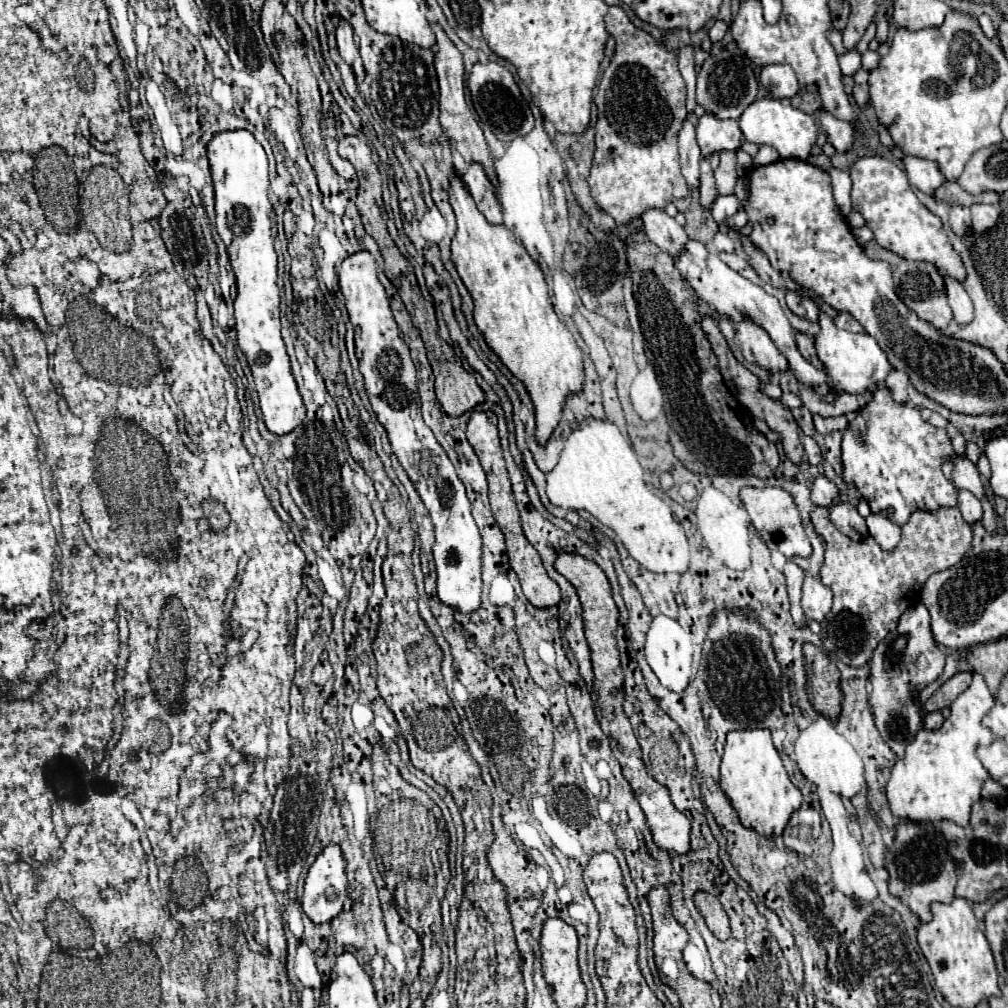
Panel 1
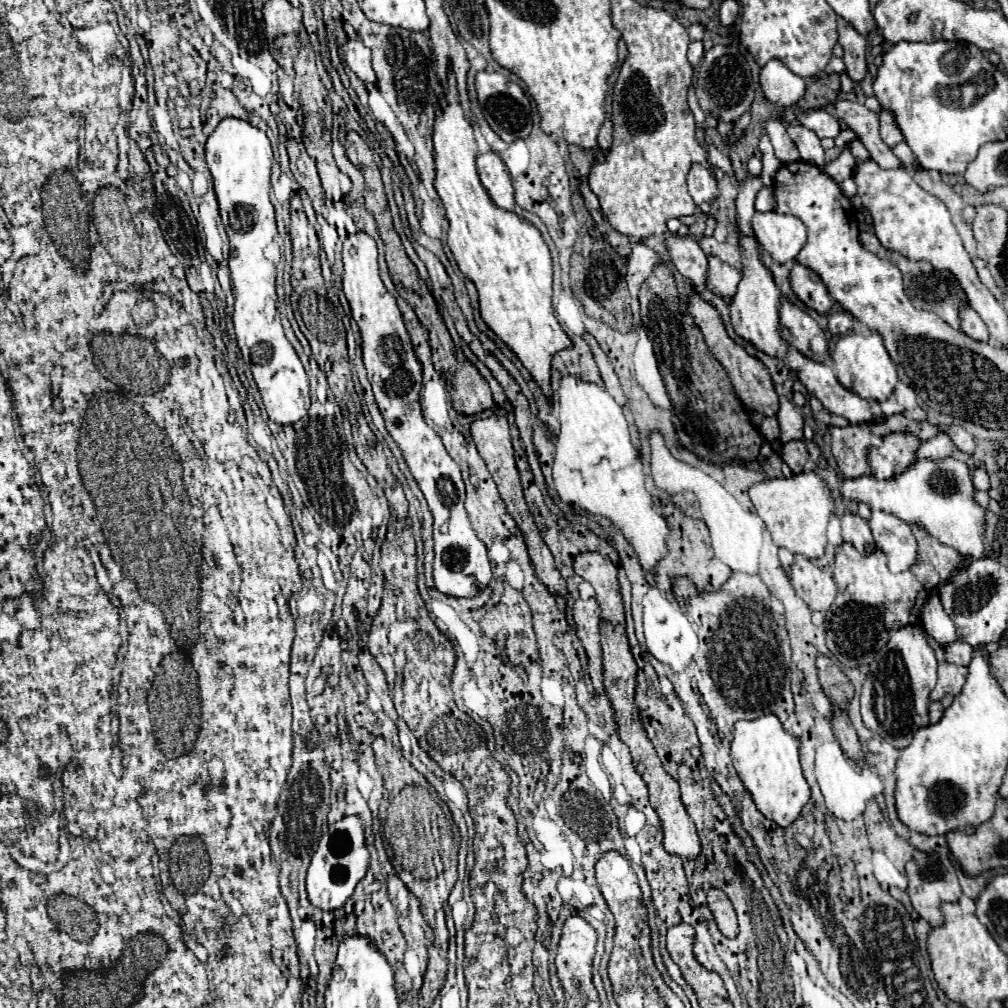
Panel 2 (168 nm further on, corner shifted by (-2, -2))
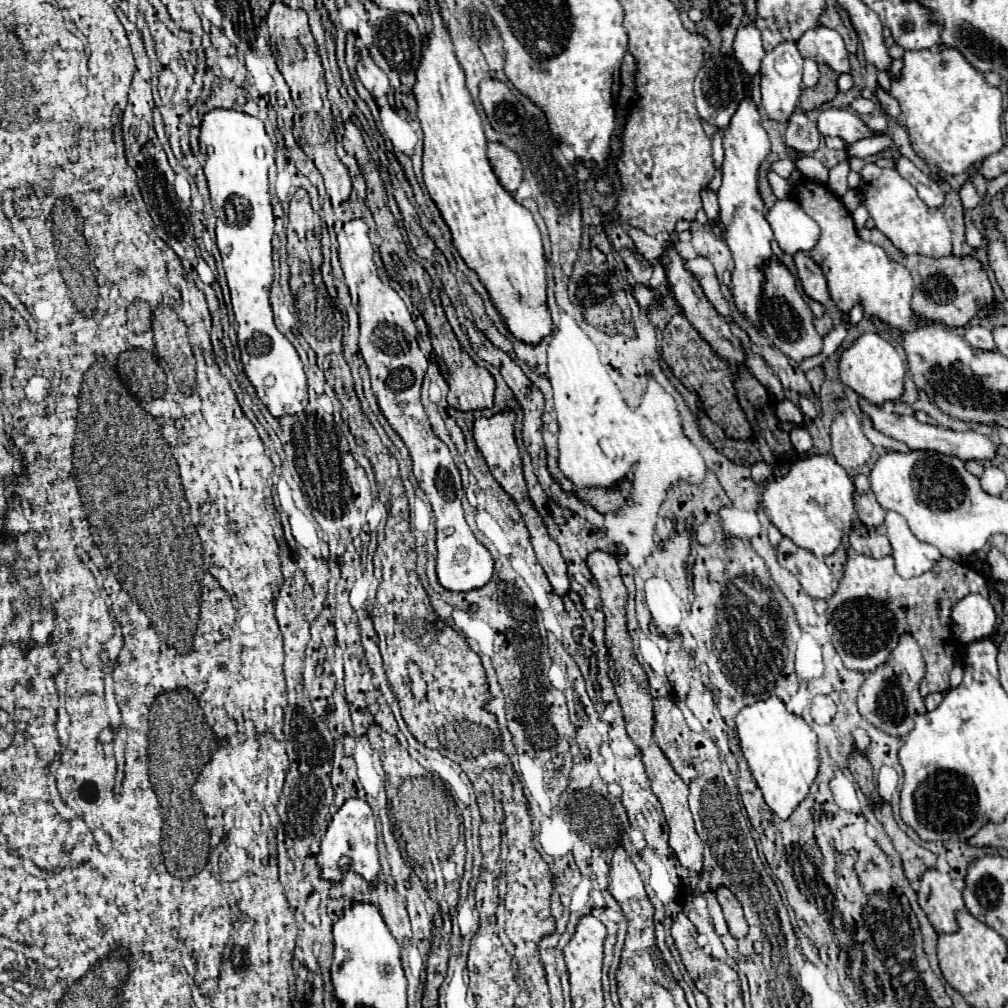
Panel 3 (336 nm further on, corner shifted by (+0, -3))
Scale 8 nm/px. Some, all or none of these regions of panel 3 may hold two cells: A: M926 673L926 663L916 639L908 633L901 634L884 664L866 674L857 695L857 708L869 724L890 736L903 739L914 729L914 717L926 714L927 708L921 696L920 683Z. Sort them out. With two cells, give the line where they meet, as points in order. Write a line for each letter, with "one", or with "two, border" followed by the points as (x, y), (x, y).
A: one

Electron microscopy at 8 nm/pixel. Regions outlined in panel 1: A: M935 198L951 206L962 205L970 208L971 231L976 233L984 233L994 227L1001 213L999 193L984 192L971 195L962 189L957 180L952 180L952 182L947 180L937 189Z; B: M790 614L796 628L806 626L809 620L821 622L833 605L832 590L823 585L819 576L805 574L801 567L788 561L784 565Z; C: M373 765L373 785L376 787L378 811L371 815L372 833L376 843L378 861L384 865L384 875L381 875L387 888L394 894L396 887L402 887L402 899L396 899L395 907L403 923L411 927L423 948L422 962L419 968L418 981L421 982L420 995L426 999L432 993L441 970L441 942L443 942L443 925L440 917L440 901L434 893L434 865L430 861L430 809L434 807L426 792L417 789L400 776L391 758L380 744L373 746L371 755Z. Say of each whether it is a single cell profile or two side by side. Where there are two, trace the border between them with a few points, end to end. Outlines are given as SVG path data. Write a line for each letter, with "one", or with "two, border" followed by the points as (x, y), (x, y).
A: two, border (998, 204), (974, 203), (969, 207)
B: two, border (805, 574), (801, 586), (800, 603), (803, 613), (809, 619)
C: one

